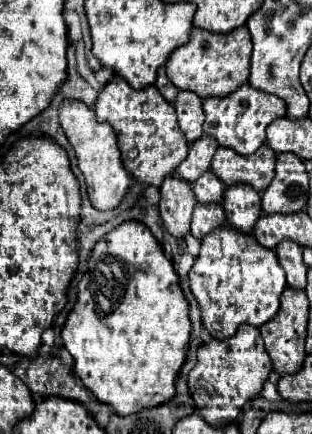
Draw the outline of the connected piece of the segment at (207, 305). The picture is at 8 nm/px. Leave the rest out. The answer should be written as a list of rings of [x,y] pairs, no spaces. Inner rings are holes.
[[[229,226],[215,228],[201,240],[201,252],[189,272],[189,284],[191,284],[193,296],[197,298],[197,302],[201,306],[203,326],[217,340],[233,336],[241,324],[251,324],[251,326],[259,328],[261,324],[269,322],[279,312],[279,298],[281,298],[283,290],[287,288],[285,272],[279,266],[275,252],[261,248],[261,244],[257,244],[257,240],[253,240],[253,236],[243,236],[241,232],[237,232]]]

